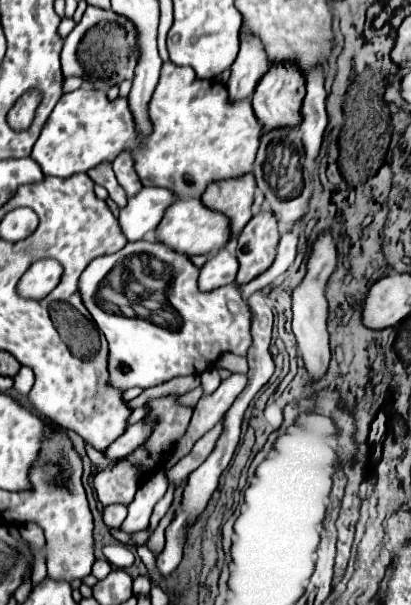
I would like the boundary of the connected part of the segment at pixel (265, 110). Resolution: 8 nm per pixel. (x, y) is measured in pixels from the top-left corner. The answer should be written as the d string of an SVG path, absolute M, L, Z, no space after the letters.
M290 63L268 65L266 75L262 75L252 95L252 107L256 111L256 117L262 121L264 129L294 127L296 123L300 123L300 107L306 93L304 83L306 81L302 79L302 71L298 71L298 67L290 67Z

